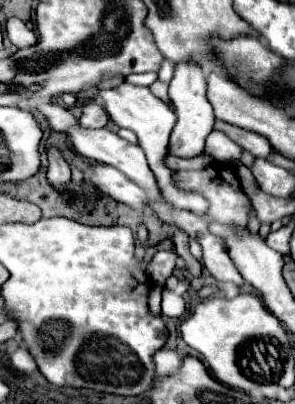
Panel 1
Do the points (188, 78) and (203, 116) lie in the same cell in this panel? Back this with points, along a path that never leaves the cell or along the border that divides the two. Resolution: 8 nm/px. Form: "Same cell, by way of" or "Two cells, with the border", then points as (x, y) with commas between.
Same cell, by way of (196, 103)

